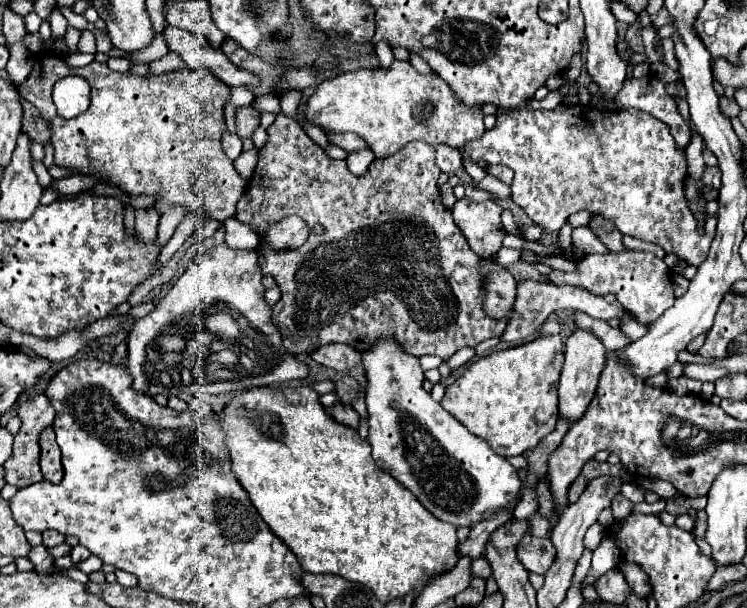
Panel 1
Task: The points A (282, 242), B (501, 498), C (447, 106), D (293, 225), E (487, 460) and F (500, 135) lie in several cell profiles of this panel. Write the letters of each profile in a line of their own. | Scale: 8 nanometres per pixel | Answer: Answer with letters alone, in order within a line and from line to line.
A D
B E
C
F

